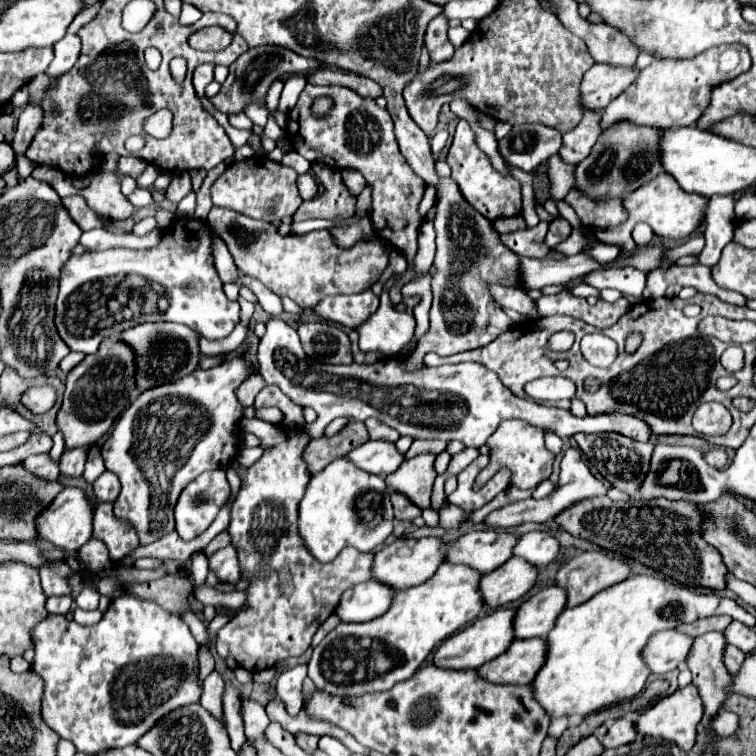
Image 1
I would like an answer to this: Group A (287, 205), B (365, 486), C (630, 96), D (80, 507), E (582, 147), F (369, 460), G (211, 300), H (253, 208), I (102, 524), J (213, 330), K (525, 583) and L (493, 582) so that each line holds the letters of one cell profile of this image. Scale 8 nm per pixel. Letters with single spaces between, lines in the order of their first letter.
A H
B
C
D
E
F
G J
I
K L

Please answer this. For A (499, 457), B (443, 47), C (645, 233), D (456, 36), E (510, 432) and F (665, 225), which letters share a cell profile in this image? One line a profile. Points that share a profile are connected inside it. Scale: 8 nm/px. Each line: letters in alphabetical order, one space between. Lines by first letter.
A E
B
C
D
F

